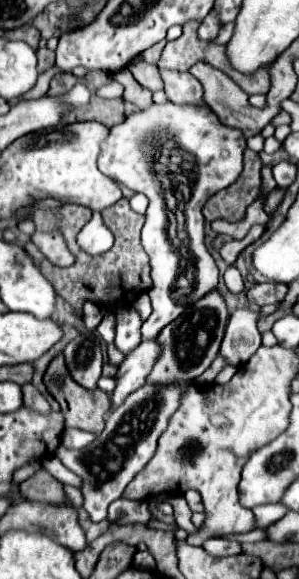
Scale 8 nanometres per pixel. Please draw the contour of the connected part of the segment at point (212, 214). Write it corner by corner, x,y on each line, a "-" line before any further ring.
246,149
244,151
244,171
236,183
212,195
204,205
204,217
214,221
216,217
224,217
228,221
240,221
244,217
246,207
260,193
260,157
258,153

